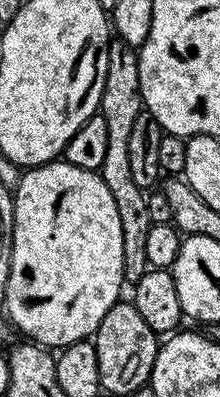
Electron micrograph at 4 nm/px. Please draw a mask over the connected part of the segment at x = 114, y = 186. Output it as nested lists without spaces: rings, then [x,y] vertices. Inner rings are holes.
[[[115,38],[109,46],[109,62],[105,66],[105,90],[101,90],[101,102],[98,115],[105,118],[105,127],[109,133],[109,143],[101,175],[113,202],[117,202],[117,214],[121,217],[121,250],[123,251],[123,278],[128,285],[134,286],[149,271],[146,239],[152,222],[144,189],[133,182],[129,170],[129,134],[133,130],[133,121],[137,114],[144,112],[141,94],[141,74],[139,73],[139,54],[137,49],[125,41]]]

